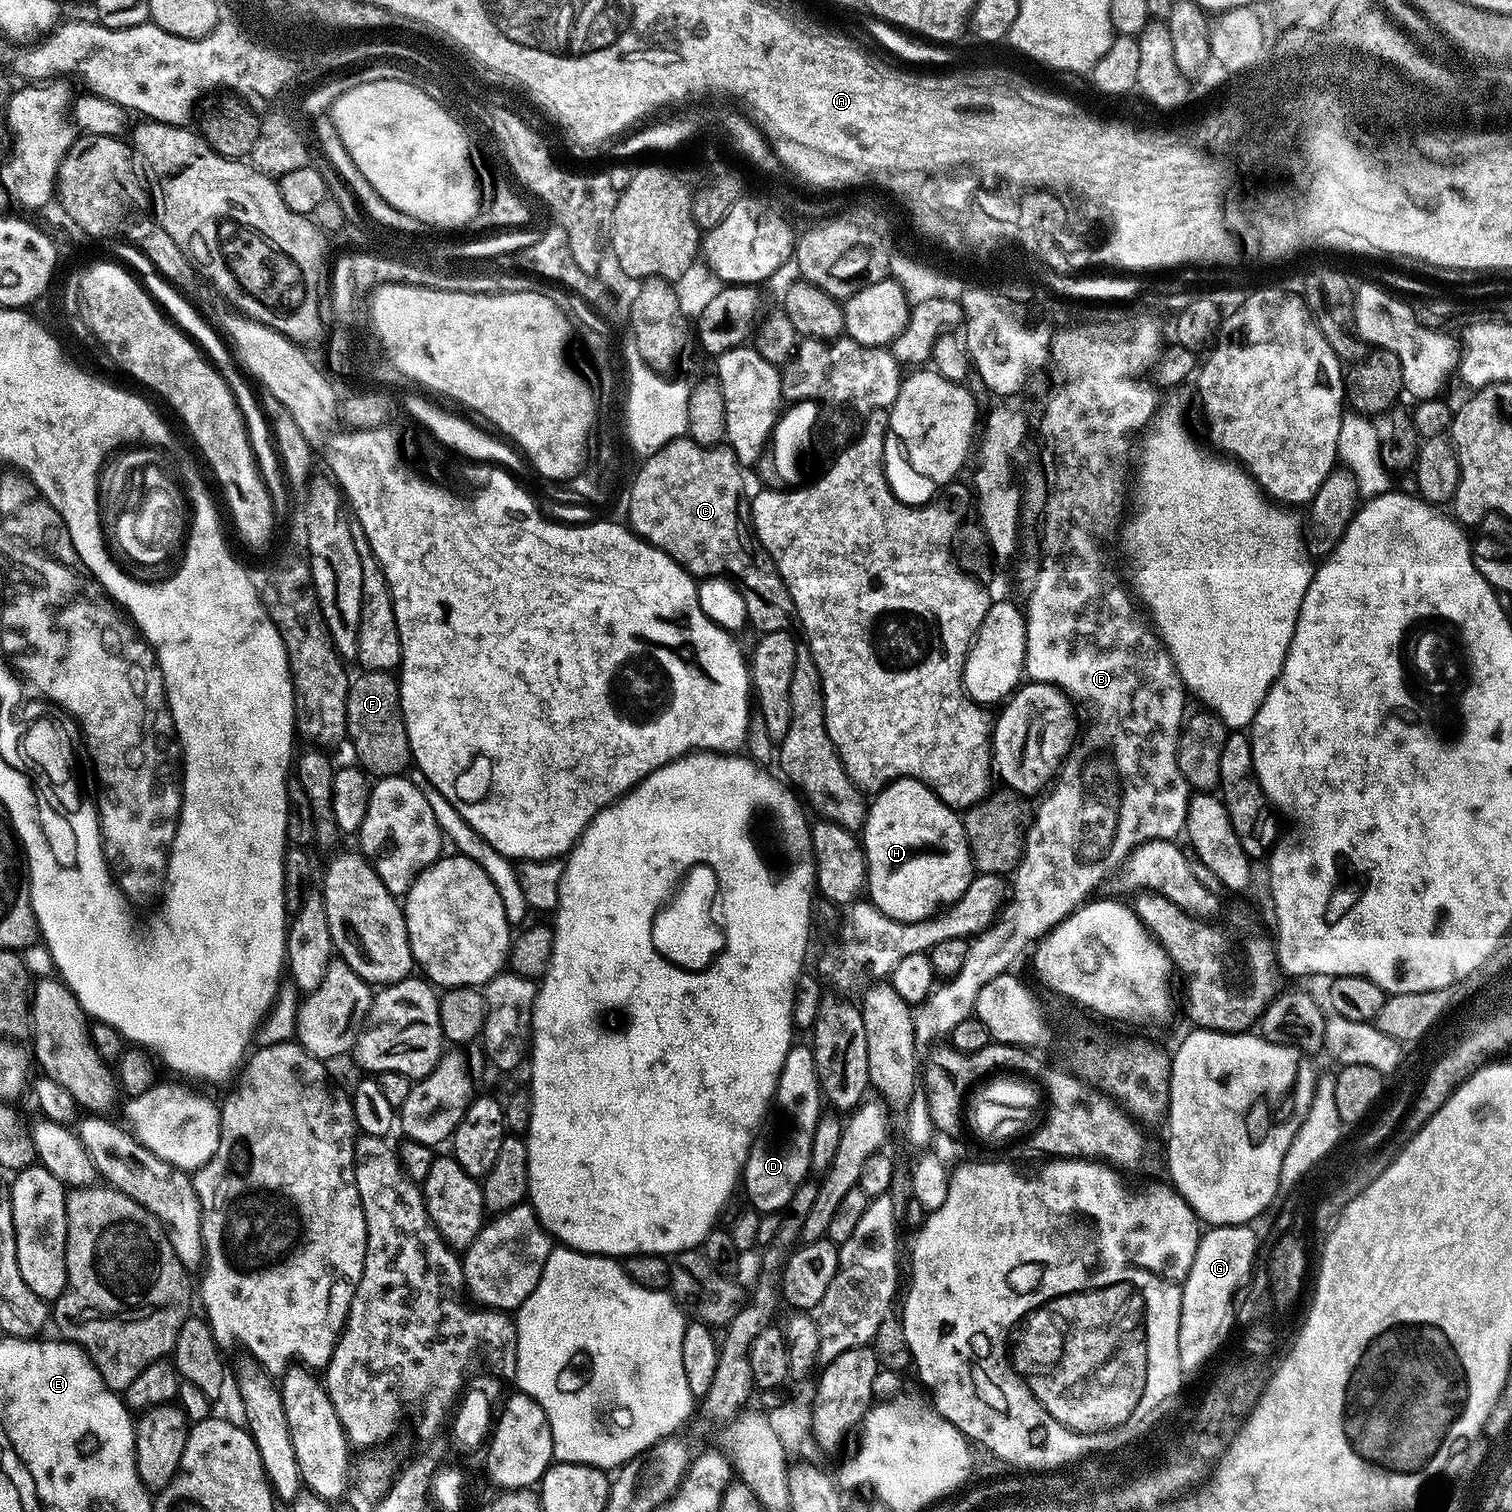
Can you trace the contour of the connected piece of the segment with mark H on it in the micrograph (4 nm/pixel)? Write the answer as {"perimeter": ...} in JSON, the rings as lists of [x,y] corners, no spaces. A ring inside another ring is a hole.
{"perimeter":[[[903,776],[871,797],[862,843],[868,863],[867,899],[895,920],[928,920],[962,898],[974,875],[961,813],[943,804],[920,780]]]}

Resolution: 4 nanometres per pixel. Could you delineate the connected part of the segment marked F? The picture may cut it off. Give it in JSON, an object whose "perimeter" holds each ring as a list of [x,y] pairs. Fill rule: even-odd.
{"perimeter":[[[367,670],[359,673],[361,676],[351,681],[348,686],[348,697],[346,698],[346,740],[352,743],[352,752],[356,755],[355,763],[365,773],[373,777],[398,776],[405,771],[404,767],[412,760],[410,742],[406,734],[406,722],[400,705],[400,685],[397,677],[392,672],[369,672]]]}

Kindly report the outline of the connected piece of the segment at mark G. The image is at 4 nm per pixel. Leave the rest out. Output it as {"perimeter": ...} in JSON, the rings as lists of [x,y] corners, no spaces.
{"perimeter":[[[1226,1224],[1209,1227],[1201,1235],[1194,1262],[1184,1274],[1180,1303],[1180,1356],[1189,1367],[1200,1363],[1216,1345],[1224,1348],[1227,1336],[1232,1330],[1234,1332],[1236,1309],[1232,1305],[1241,1291],[1239,1281],[1246,1274],[1253,1275],[1248,1268],[1248,1261],[1252,1262],[1258,1257],[1254,1229],[1246,1224]]]}

